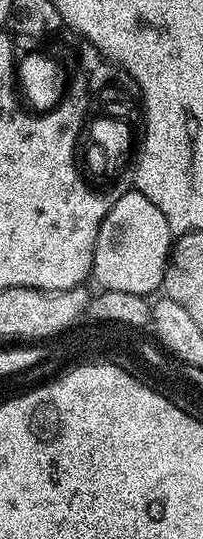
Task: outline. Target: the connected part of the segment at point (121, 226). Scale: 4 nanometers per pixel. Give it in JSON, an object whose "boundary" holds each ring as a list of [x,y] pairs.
{"boundary":[[[134,190],[123,196],[115,196],[107,216],[101,222],[97,242],[95,243],[95,257],[93,258],[93,280],[99,283],[103,290],[125,290],[125,294],[137,294],[150,297],[151,292],[159,292],[163,286],[163,275],[167,272],[167,265],[173,247],[173,234],[169,230],[169,222],[165,222],[165,214],[145,198],[145,194]]]}

